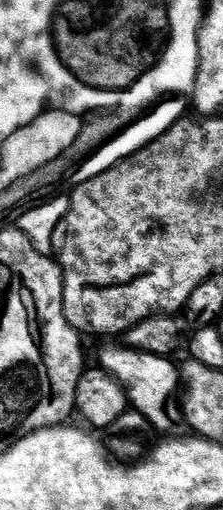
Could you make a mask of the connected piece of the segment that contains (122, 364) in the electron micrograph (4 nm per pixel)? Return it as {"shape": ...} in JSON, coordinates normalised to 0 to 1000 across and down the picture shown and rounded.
{"shape":[[[484,680],[462,688],[448,708],[471,718],[462,722],[547,753],[587,796],[650,816],[677,839],[717,847],[744,833],[744,825],[717,825],[717,818],[735,818],[735,810],[794,810],[816,800],[816,735],[803,722],[789,724],[776,706],[570,680],[543,680],[520,688]]]}

